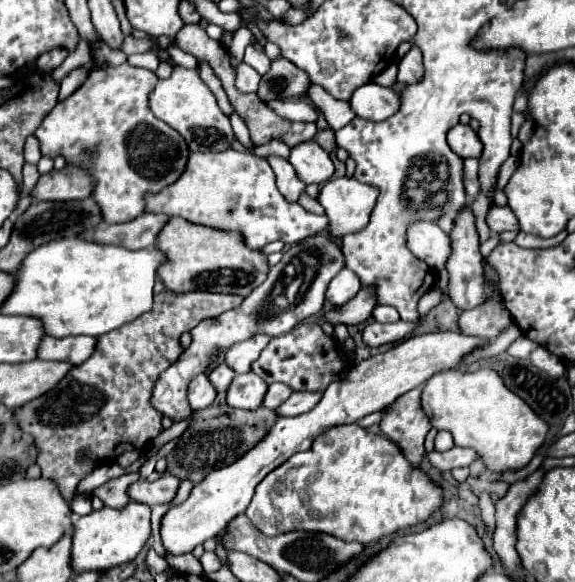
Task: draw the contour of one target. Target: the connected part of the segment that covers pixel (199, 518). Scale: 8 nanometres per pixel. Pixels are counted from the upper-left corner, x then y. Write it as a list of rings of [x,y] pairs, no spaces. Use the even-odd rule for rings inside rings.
[[[458,331],[426,333],[426,335],[410,337],[386,353],[374,355],[354,365],[344,379],[334,381],[324,391],[322,399],[312,411],[298,415],[298,417],[280,417],[274,423],[274,429],[270,429],[270,433],[266,433],[266,437],[258,445],[254,445],[254,449],[250,449],[246,457],[234,461],[234,465],[214,469],[214,473],[208,473],[206,479],[194,485],[190,491],[190,497],[182,505],[172,507],[162,519],[160,535],[164,541],[166,553],[172,553],[172,555],[190,553],[196,545],[204,543],[206,539],[216,537],[222,529],[226,529],[226,525],[236,515],[246,511],[246,505],[250,503],[256,485],[270,471],[280,467],[294,453],[310,449],[312,441],[326,429],[336,427],[336,425],[346,425],[346,423],[358,423],[368,413],[388,407],[400,395],[408,393],[414,387],[424,385],[432,375],[454,369],[456,365],[462,363],[466,355],[474,353],[484,343],[486,339],[482,337],[470,337]]]

